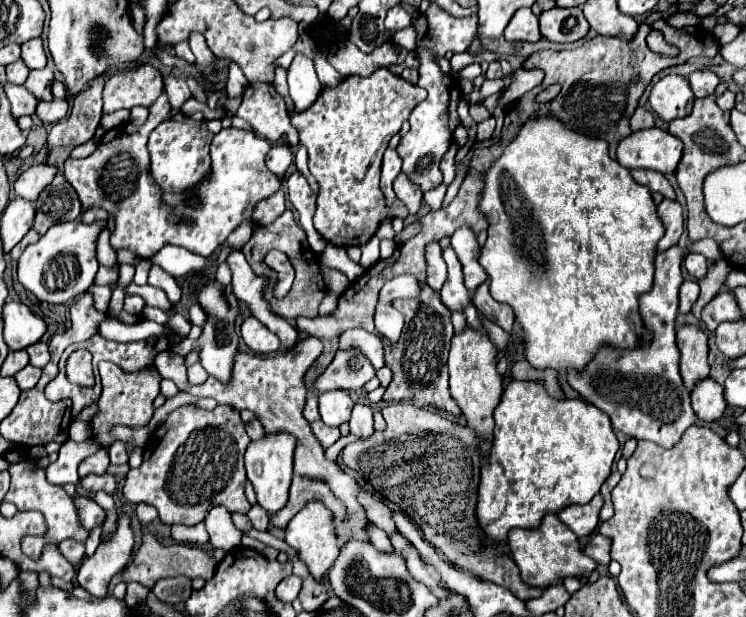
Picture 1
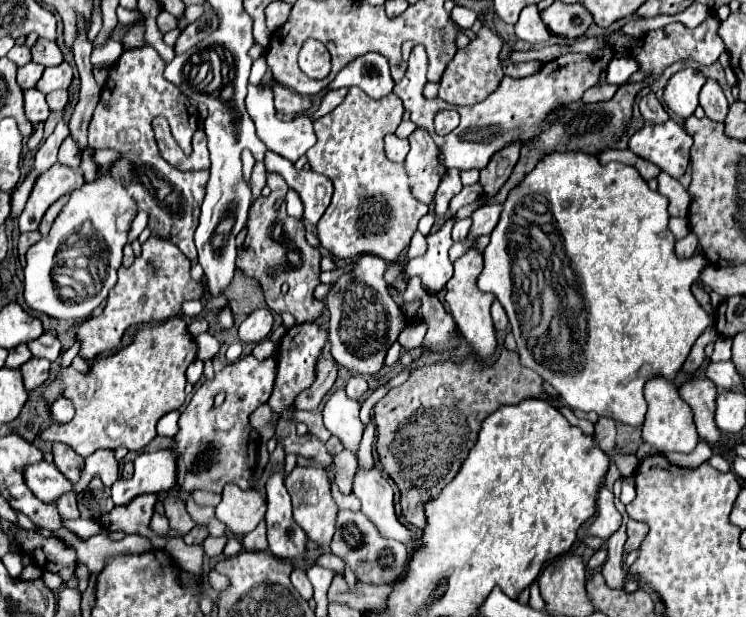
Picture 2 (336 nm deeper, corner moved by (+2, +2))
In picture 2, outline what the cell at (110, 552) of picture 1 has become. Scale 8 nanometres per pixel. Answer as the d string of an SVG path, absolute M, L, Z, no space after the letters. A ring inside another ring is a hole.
M160 449L154 453L140 453L134 461L134 477L120 479L112 485L112 501L126 505L140 493L160 493L176 489L178 459L174 449Z

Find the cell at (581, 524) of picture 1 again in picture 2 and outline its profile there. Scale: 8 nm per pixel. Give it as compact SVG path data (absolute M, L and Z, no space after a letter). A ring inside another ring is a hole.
M606 487L600 489L598 509L600 509L600 515L598 515L598 519L592 523L590 535L596 535L596 537L600 537L600 539L608 539L612 533L618 531L618 527L620 527L620 523L622 523L622 515L620 515L620 511L614 507L614 495L612 495L612 491L608 491Z

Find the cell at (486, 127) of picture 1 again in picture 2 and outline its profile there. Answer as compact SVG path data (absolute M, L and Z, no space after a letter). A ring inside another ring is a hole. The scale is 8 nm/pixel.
M616 55L608 67L608 75L606 75L606 81L608 83L616 83L616 85L622 85L626 83L636 71L640 69L640 63L628 55Z

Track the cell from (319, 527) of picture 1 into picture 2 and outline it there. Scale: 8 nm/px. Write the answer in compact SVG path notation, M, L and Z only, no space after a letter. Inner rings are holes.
M294 467L286 479L286 489L292 495L292 505L294 505L294 519L298 525L302 525L302 529L306 529L310 541L316 541L322 549L326 549L332 541L332 533L334 533L334 525L336 525L336 513L338 513L338 505L332 499L330 493L330 479L328 473L320 467Z

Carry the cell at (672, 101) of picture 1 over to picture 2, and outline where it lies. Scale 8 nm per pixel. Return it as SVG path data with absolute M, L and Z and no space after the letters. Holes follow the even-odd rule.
M680 69L674 73L664 89L664 103L680 117L690 117L698 107L698 93L706 77L698 69Z

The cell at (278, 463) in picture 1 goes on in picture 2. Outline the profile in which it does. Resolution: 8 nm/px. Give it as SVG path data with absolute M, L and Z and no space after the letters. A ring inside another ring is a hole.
M276 473L266 483L266 525L268 545L278 559L304 559L308 535L292 517L290 495L284 487L284 473Z

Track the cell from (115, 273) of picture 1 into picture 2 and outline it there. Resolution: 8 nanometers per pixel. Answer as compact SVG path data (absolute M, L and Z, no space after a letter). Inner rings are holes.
M140 211L140 217L136 217L134 223L132 223L132 229L130 229L130 241L138 239L138 235L146 229L146 225L148 225L148 213L146 213L146 211Z

